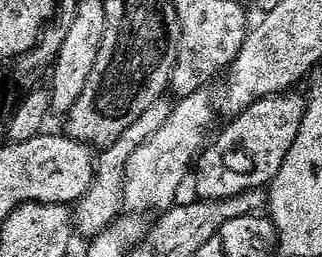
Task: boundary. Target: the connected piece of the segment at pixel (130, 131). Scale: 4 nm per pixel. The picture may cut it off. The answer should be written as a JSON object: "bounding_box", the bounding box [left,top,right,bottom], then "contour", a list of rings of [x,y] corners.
{"bounding_box":[72,97,171,238],"contour":[[[158,97],[148,110],[144,110],[144,114],[140,114],[140,118],[135,118],[122,131],[120,138],[116,138],[116,142],[105,145],[97,153],[92,182],[88,186],[88,190],[84,190],[82,197],[74,201],[72,205],[72,228],[77,235],[79,232],[80,235],[86,236],[85,238],[93,238],[103,232],[113,220],[119,218],[120,211],[124,206],[122,188],[126,177],[128,158],[132,158],[132,150],[136,150],[136,146],[140,146],[140,142],[152,138],[152,134],[156,134],[156,130],[160,130],[160,126],[164,126],[171,107],[170,100],[166,101],[165,97]]]}

